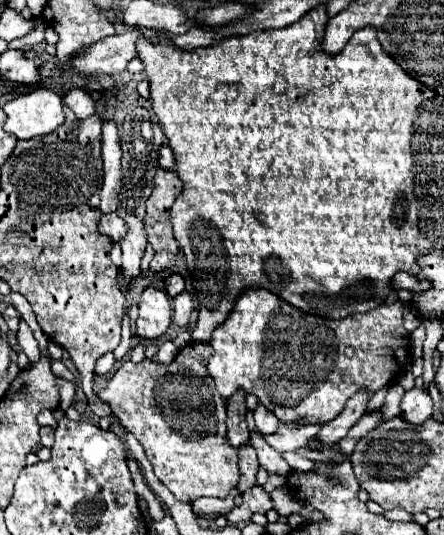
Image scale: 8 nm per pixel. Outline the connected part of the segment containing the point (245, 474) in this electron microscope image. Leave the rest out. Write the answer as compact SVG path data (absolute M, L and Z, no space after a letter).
M242 445L240 449L240 481L238 481L238 491L244 493L250 487L256 485L256 473L260 469L258 459L256 459L256 451L250 445Z

